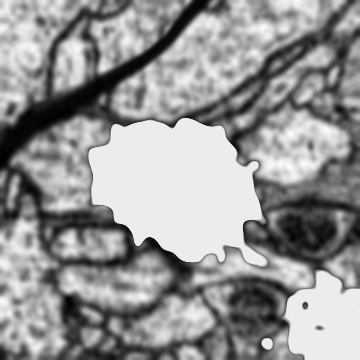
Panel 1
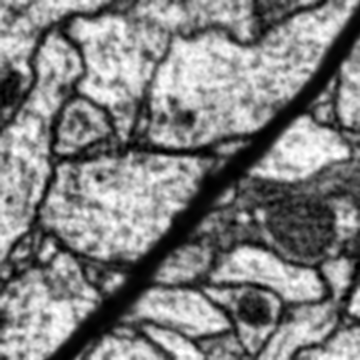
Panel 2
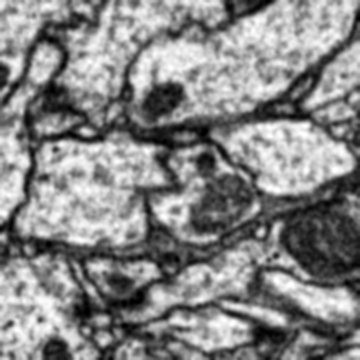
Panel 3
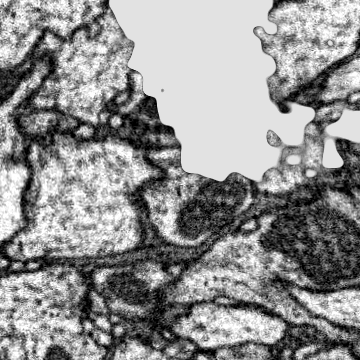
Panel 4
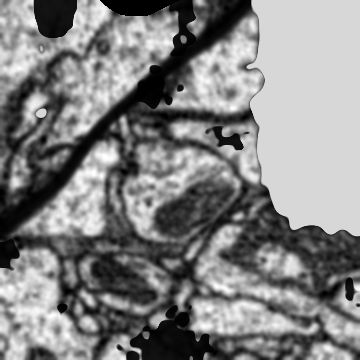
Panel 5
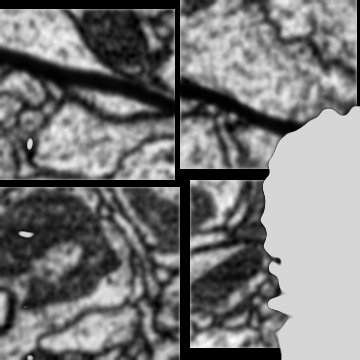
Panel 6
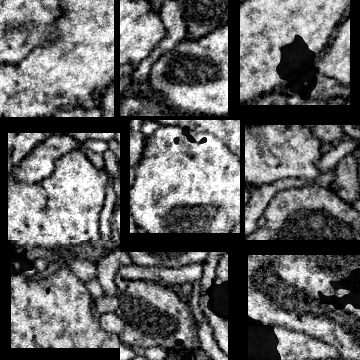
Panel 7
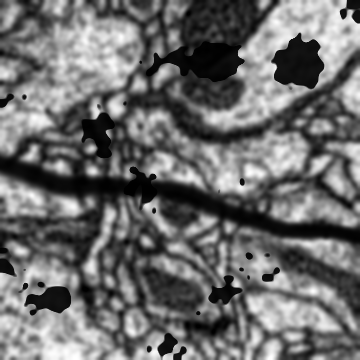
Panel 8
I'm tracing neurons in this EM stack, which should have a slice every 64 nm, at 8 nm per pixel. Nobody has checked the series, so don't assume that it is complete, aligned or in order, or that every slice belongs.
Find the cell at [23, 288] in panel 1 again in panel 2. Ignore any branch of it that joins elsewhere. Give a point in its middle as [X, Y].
[50, 335]

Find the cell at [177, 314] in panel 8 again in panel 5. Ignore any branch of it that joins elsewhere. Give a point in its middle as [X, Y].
[134, 284]

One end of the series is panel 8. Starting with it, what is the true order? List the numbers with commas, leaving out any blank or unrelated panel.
8, 7, 6, 5, 4, 3, 2, 1

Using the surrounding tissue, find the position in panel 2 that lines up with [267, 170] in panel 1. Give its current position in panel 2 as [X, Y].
[263, 169]

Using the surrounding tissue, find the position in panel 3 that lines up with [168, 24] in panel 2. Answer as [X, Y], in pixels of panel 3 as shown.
[153, 12]

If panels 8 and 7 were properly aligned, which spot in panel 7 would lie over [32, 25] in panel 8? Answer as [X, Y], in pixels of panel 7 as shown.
[32, 6]

